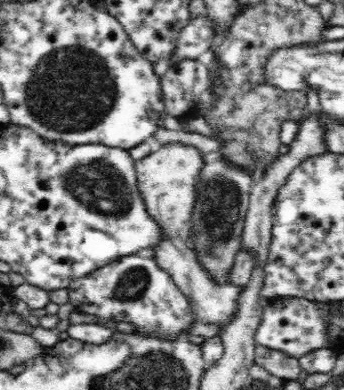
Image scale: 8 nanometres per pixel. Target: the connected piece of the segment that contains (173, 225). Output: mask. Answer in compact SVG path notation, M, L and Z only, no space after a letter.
M170 142L153 151L141 160L136 160L137 187L147 203L152 217L163 227L167 235L164 241L153 249L159 266L172 276L173 282L187 297L190 309L207 324L217 324L224 329L227 320L234 314L236 301L243 286L220 283L211 272L205 272L196 254L189 247L189 230L192 226L192 210L199 200L200 177L203 173L203 154L191 145Z

